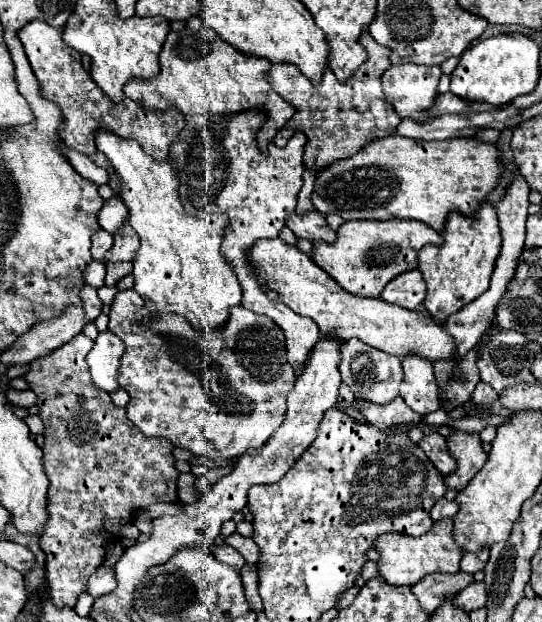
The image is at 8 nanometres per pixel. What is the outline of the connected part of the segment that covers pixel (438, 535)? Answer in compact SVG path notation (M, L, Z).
M445 517L443 521L433 523L429 533L421 537L409 537L409 535L399 535L399 533L381 535L377 539L375 549L381 555L381 559L377 561L379 573L389 585L415 585L429 573L459 573L461 571L459 563L463 557L463 549L455 545L451 517Z

